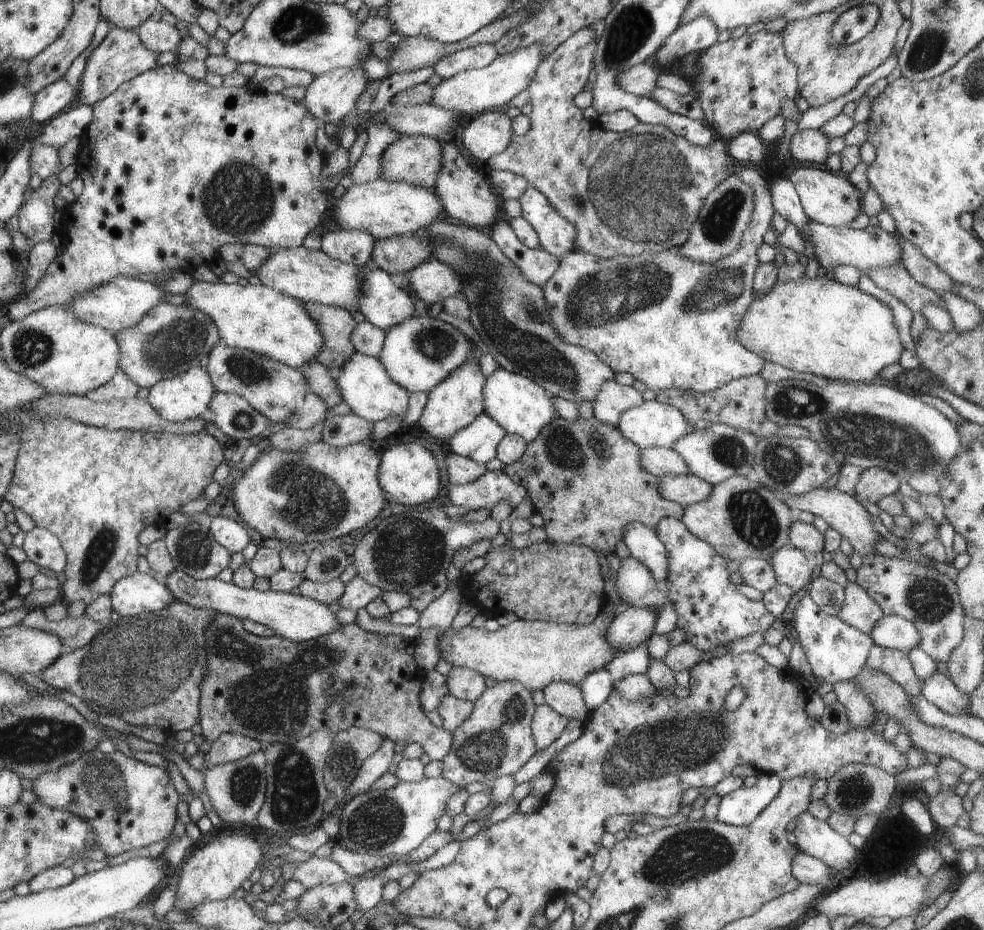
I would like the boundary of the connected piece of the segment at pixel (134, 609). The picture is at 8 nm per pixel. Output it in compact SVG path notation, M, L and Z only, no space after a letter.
M140 572L124 578L111 596L116 614L121 617L159 612L176 600L174 592L160 577Z

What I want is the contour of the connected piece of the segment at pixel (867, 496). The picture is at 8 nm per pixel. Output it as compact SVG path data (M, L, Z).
M869 467L861 470L852 496L862 505L866 500L878 503L882 498L898 492L900 483L900 480L888 470Z

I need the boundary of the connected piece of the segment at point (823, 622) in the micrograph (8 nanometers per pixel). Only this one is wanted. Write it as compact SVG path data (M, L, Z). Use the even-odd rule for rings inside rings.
M809 594L797 604L789 628L798 636L813 674L825 678L825 683L829 686L859 675L866 665L870 650L875 646L870 635L845 624L837 617L825 614Z

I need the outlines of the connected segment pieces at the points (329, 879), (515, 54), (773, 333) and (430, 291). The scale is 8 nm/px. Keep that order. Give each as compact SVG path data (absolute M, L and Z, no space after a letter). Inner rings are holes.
M312 856L306 862L298 863L291 880L302 883L306 890L314 886L342 883L350 878L346 872L329 858Z
M535 41L525 48L498 55L497 58L478 70L466 70L443 80L434 88L433 98L430 103L440 105L447 109L457 109L464 115L482 113L490 109L500 110L522 91L529 88L537 75L537 69L544 62L543 42Z
M822 272L814 279L808 279L803 276L803 278L796 280L796 282L793 282L792 280L788 280L788 282L784 283L777 282L772 290L766 295L757 296L755 294L755 298L751 303L751 308L741 323L741 328L739 329L739 341L754 353L758 353L760 356L764 357L766 362L777 363L790 371L795 371L796 373L808 372L810 374L815 374L816 376L823 376L826 379L835 379L838 382L845 381L854 384L872 384L877 381L880 371L894 363L899 363L902 353L906 350L900 339L900 332L898 332L898 328L896 327L896 324L894 324L894 314L892 310L890 310L888 304L884 304L884 302L880 302L880 300L876 300L876 298L864 294L857 286L844 285L841 284L840 281L826 278L826 272Z
M432 258L405 275L412 284L411 291L414 294L410 291L409 295L413 301L415 302L417 296L425 301L426 306L458 295L464 282L461 274L452 265Z

